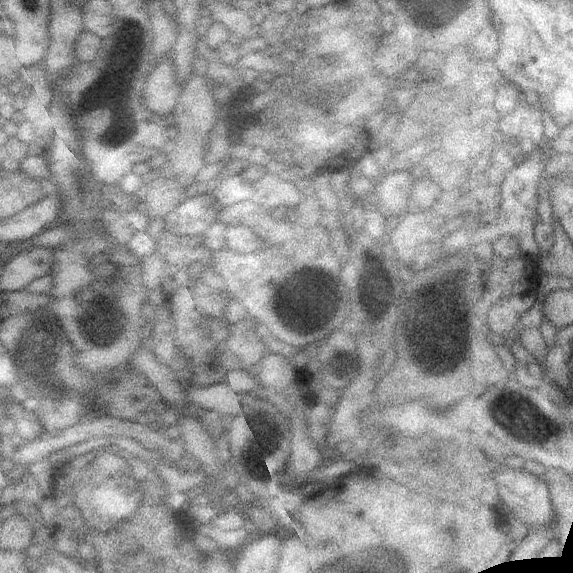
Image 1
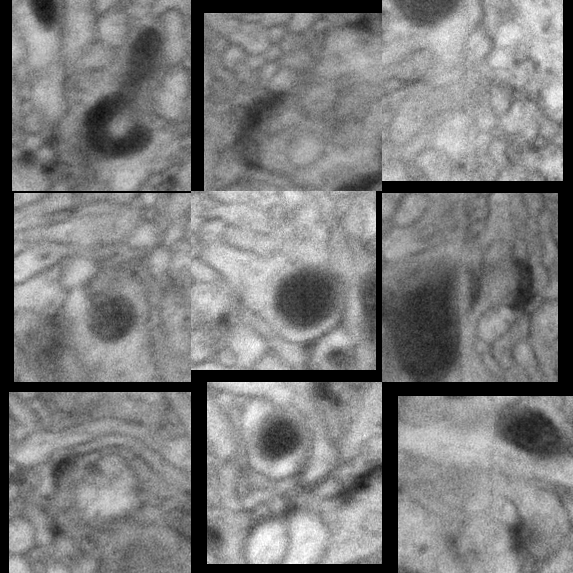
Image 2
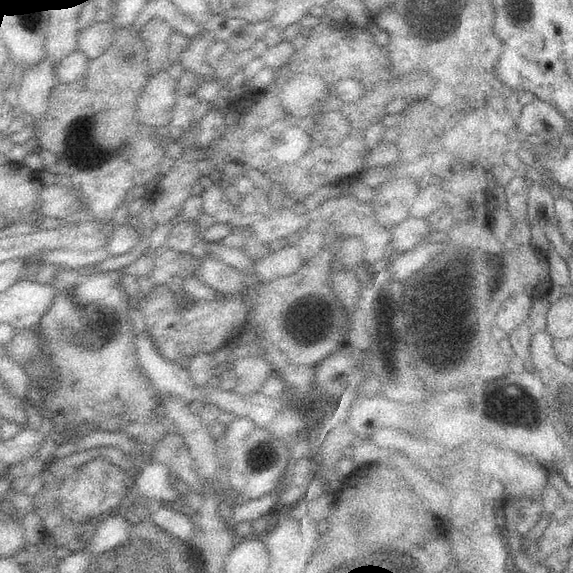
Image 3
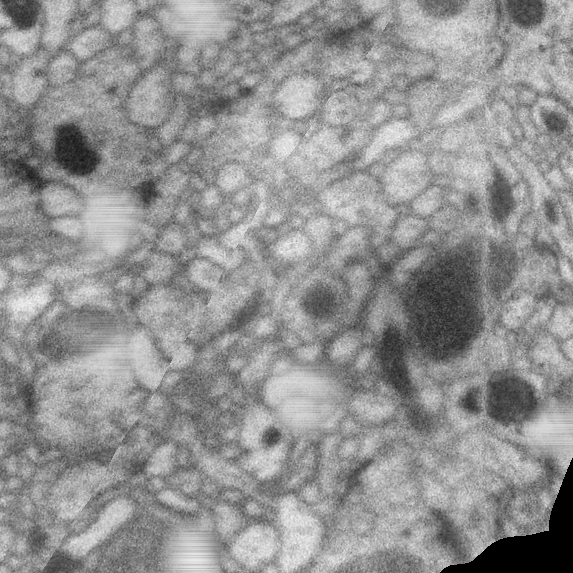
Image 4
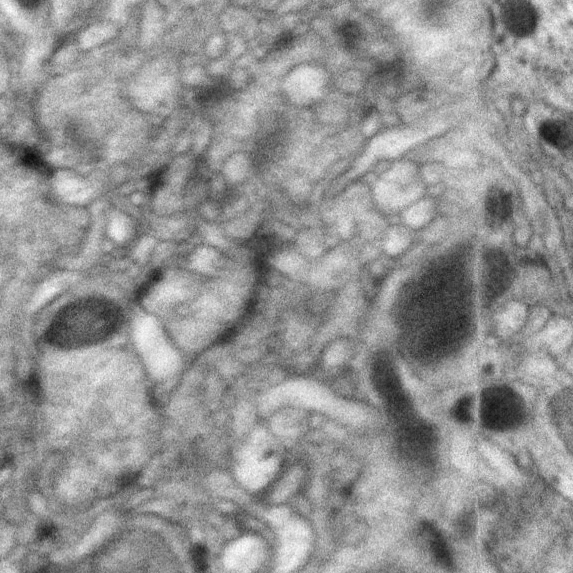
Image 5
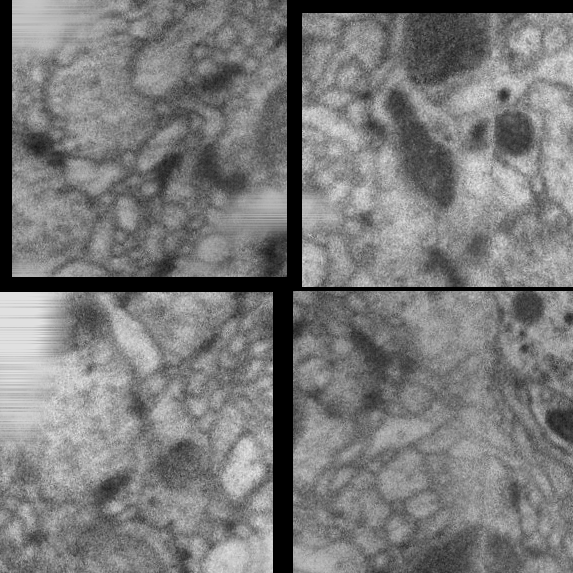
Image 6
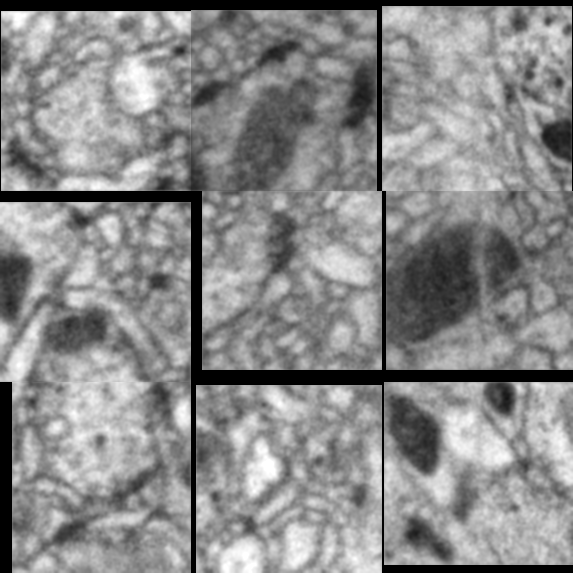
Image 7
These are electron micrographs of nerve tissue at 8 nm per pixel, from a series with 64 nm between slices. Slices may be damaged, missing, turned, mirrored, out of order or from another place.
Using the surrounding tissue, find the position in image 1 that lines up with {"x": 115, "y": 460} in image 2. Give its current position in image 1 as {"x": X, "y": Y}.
{"x": 111, "y": 459}

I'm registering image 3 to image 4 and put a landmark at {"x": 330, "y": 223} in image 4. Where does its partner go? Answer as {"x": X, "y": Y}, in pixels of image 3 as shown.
{"x": 321, "y": 243}

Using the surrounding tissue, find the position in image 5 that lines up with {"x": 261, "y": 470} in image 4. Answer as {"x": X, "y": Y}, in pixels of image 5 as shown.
{"x": 254, "y": 481}

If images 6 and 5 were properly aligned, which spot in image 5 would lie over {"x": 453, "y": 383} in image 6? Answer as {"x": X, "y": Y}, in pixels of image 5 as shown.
{"x": 447, "y": 93}

